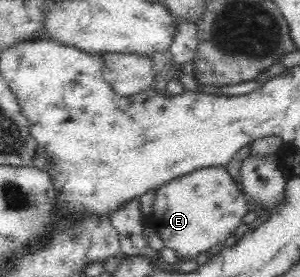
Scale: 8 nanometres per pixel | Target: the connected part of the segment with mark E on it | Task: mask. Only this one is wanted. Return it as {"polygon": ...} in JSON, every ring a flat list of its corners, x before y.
{"polygon":[[225,166,204,168,174,178,157,188,152,212,144,218,148,227,158,233,164,242,164,247,175,251,177,259,182,261,196,260,202,251,214,251,221,248,221,244,228,239,230,233,234,233,236,227,243,223,242,219,250,208,247,203,248,198,234,184,234,180,226,172]]}

